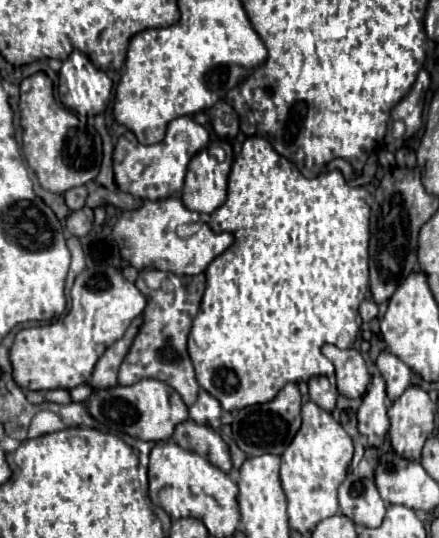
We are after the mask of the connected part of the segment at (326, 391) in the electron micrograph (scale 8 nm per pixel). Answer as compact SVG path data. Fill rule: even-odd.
M314 376L314 378L310 378L308 388L310 388L310 400L312 402L316 402L320 408L324 408L328 412L335 409L338 391L334 376Z

